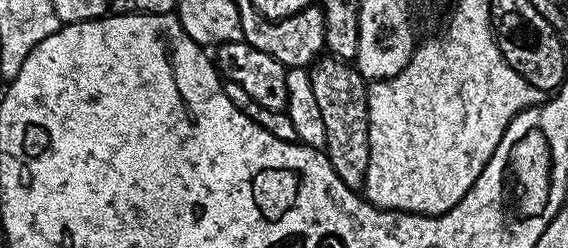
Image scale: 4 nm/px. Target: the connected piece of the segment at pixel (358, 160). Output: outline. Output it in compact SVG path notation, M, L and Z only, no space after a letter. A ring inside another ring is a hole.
M324 54L310 68L310 86L314 86L314 99L326 126L326 142L323 151L328 154L334 174L346 182L346 186L363 189L366 166L370 166L370 138L368 137L368 84L360 71L349 61Z

